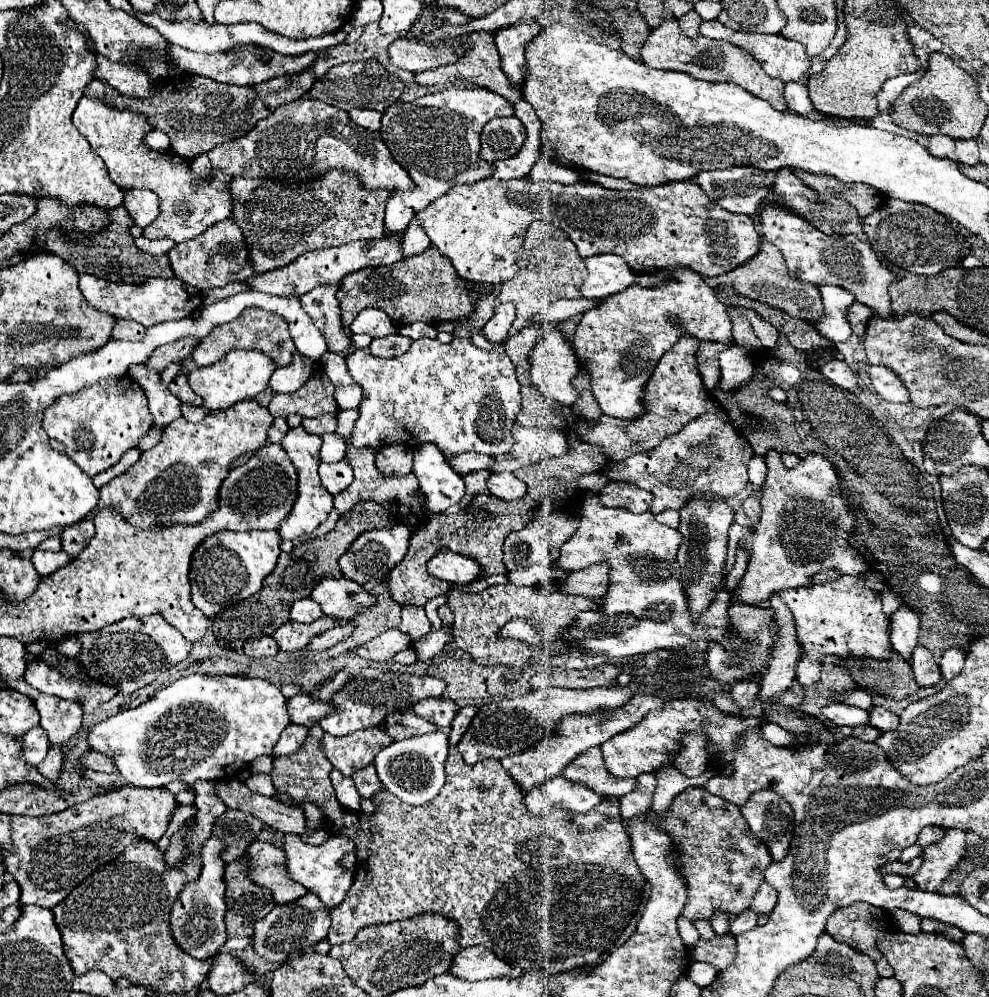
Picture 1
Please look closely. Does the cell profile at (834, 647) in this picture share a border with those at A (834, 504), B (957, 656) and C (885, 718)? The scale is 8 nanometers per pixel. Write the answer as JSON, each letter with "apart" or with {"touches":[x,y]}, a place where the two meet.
{"A":{"touches":[792,587]},"B":"apart","C":"apart"}

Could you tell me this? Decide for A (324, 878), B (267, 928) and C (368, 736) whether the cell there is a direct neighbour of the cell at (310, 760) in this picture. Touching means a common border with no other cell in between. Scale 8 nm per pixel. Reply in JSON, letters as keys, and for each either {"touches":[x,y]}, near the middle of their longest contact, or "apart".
{"A":{"touches":[347,891]},"B":{"touches":[329,924]},"C":{"touches":[325,752]}}

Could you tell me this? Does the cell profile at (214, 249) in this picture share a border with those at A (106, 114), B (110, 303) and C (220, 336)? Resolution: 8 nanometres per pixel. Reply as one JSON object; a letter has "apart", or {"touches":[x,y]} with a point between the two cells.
{"A":{"touches":[203,231]},"B":{"touches":[186,283]},"C":"apart"}

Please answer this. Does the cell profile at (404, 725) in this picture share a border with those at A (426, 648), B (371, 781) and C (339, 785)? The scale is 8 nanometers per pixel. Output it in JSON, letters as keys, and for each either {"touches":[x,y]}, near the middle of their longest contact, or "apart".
{"A":"apart","B":"apart","C":"apart"}

